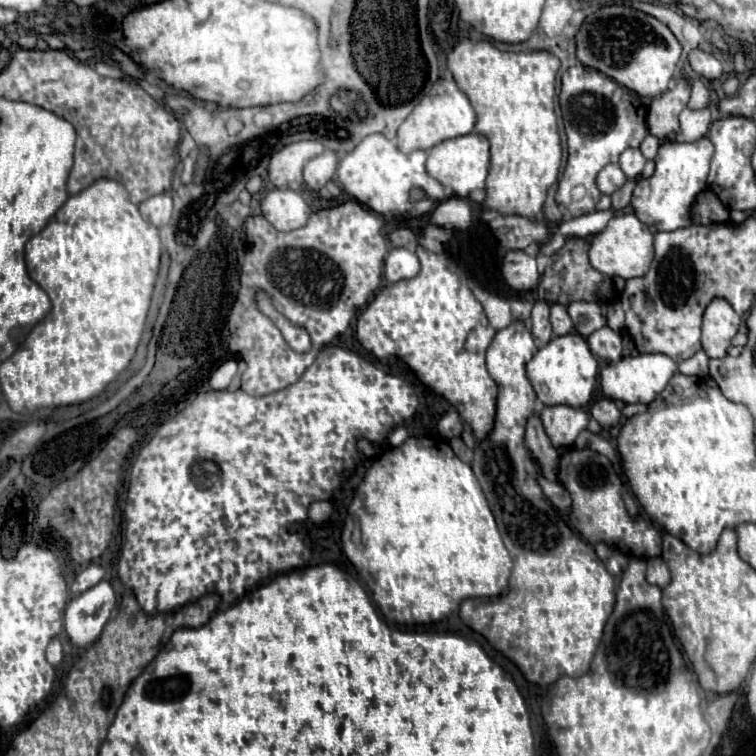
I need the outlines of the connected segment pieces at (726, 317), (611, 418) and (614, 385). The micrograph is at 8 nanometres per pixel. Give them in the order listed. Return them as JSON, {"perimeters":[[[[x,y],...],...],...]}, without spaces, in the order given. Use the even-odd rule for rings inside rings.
{"perimeters":[[[[721,297],[713,299],[705,309],[701,325],[701,345],[705,353],[711,359],[725,357],[731,339],[739,331],[739,325],[741,317],[733,311],[733,307]]],[[[601,399],[601,401],[597,401],[597,403],[591,407],[591,415],[593,415],[593,419],[595,419],[601,427],[609,429],[609,427],[613,427],[613,425],[619,423],[621,411],[617,409],[617,405],[615,405],[613,401]]],[[[639,353],[625,357],[619,363],[605,365],[601,369],[601,387],[607,397],[623,403],[651,403],[667,387],[669,379],[675,373],[677,373],[675,361],[671,361],[663,353]]]]}

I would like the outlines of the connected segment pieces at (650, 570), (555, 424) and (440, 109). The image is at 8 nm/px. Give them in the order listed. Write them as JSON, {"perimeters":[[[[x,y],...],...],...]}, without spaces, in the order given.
{"perimeters":[[[[661,557],[647,559],[647,581],[657,587],[665,587],[671,581],[669,567],[665,565],[665,561]]],[[[569,405],[543,407],[539,411],[539,417],[543,421],[545,433],[549,435],[555,447],[573,445],[577,435],[583,429],[587,429],[587,423],[589,423],[589,417],[583,409],[573,409]]],[[[439,79],[431,91],[417,103],[417,107],[409,113],[409,117],[399,125],[397,129],[397,147],[401,153],[411,153],[417,149],[431,149],[433,145],[453,139],[459,135],[471,133],[475,127],[475,111],[469,103],[469,99],[461,93],[455,81],[451,79]]]]}

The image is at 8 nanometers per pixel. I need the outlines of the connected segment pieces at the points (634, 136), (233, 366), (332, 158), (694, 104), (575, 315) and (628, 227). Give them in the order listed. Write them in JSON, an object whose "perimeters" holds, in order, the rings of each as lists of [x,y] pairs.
{"perimeters":[[[[585,65],[569,67],[563,73],[559,105],[567,133],[569,157],[565,173],[559,179],[555,199],[571,213],[571,217],[581,217],[585,213],[593,213],[599,201],[601,193],[595,185],[597,173],[607,163],[617,161],[627,147],[639,147],[647,137],[647,109],[629,89],[617,85],[617,81],[605,77],[601,71],[589,69]]],[[[233,359],[225,361],[225,363],[209,377],[211,389],[225,389],[225,387],[231,383],[231,379],[233,379],[235,373],[237,373],[237,361],[233,361]]],[[[325,149],[319,157],[311,159],[307,165],[305,165],[305,171],[303,171],[303,179],[307,183],[307,187],[311,191],[317,191],[321,189],[327,181],[333,179],[335,171],[337,171],[337,153],[331,151],[331,149]]],[[[695,79],[693,81],[693,91],[691,91],[689,107],[691,109],[701,109],[705,105],[709,105],[709,89],[707,89],[707,85],[701,79]]],[[[577,301],[569,305],[569,315],[573,319],[575,331],[583,337],[589,337],[593,331],[601,329],[607,325],[605,315],[597,303],[587,303],[587,301]]],[[[633,213],[611,217],[607,227],[591,237],[589,261],[593,269],[607,277],[643,277],[649,271],[649,261],[653,261],[653,233]]]]}

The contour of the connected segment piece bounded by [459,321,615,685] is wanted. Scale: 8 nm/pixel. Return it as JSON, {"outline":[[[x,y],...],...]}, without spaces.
{"outline":[[[513,321],[507,329],[497,331],[487,349],[487,371],[499,387],[497,413],[491,433],[473,449],[471,469],[511,553],[513,571],[505,595],[465,599],[459,617],[511,659],[527,681],[551,685],[561,675],[581,677],[589,671],[605,621],[613,611],[615,581],[593,547],[569,529],[545,499],[539,487],[539,467],[523,443],[525,425],[537,399],[525,375],[525,365],[535,351],[537,345],[523,321]]]}

